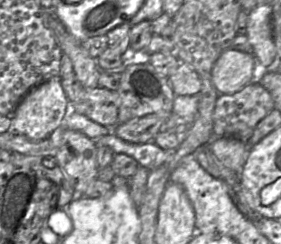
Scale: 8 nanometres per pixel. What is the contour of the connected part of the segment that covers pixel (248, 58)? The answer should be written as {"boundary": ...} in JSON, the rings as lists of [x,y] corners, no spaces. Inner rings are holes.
{"boundary":[[[226,49],[212,68],[212,81],[219,94],[233,94],[255,81],[261,73],[253,54]]]}

